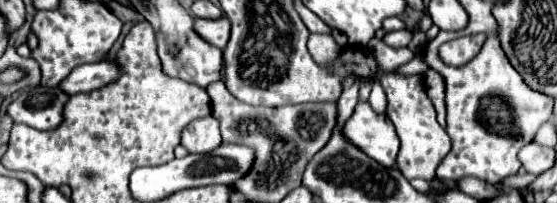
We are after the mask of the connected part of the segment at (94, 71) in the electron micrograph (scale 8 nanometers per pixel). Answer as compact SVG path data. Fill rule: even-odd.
M100 61L94 65L82 65L82 67L74 69L58 87L68 97L72 97L76 93L100 89L102 85L108 85L116 77L118 77L118 71L116 71L114 63L112 61Z

